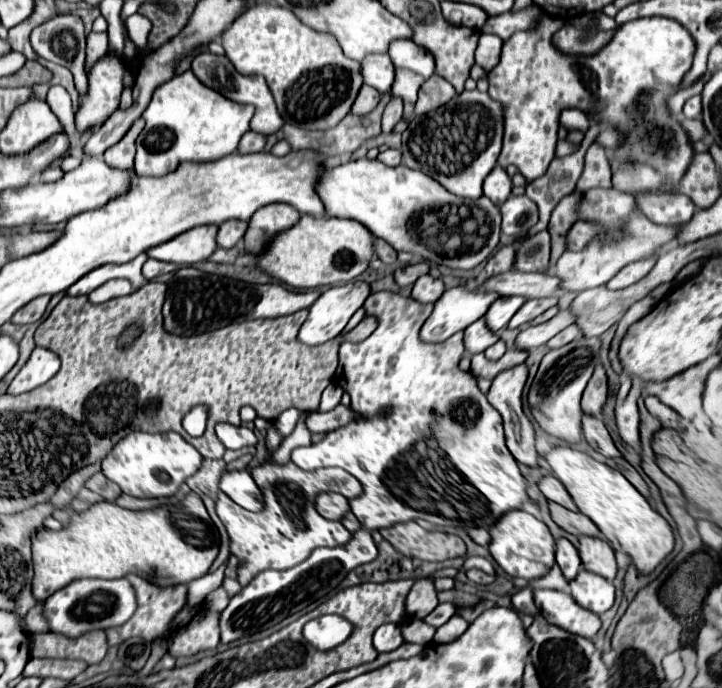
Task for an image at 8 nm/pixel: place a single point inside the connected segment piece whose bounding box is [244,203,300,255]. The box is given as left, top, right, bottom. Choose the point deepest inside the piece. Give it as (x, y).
(270, 219)

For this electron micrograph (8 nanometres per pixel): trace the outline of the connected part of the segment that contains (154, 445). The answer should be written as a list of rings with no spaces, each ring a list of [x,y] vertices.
[[[132,431],[102,459],[102,473],[120,485],[126,495],[132,497],[170,497],[178,487],[200,469],[200,453],[174,431],[146,433]]]

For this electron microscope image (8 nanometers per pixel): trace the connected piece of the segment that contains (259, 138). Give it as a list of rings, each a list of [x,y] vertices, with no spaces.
[[[246,131],[238,143],[238,153],[258,153],[264,149],[264,135],[256,131]]]

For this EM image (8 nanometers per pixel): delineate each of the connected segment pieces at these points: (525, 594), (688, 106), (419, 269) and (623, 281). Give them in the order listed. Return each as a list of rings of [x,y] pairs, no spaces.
[[[524,587],[518,593],[514,593],[512,595],[512,605],[516,609],[538,609],[534,605],[534,589],[532,587]]]
[[[701,94],[694,95],[690,97],[684,107],[683,112],[685,115],[690,117],[695,117],[697,115],[700,115],[702,112],[702,97]]]
[[[416,263],[416,265],[406,265],[402,269],[396,269],[396,283],[400,287],[412,285],[422,273],[428,273],[428,263]]]
[[[656,257],[628,263],[626,267],[622,267],[622,269],[606,283],[606,287],[608,287],[608,289],[624,289],[624,287],[634,285],[634,283],[640,281],[646,273],[650,273],[650,269],[654,267],[654,263],[656,263]]]

